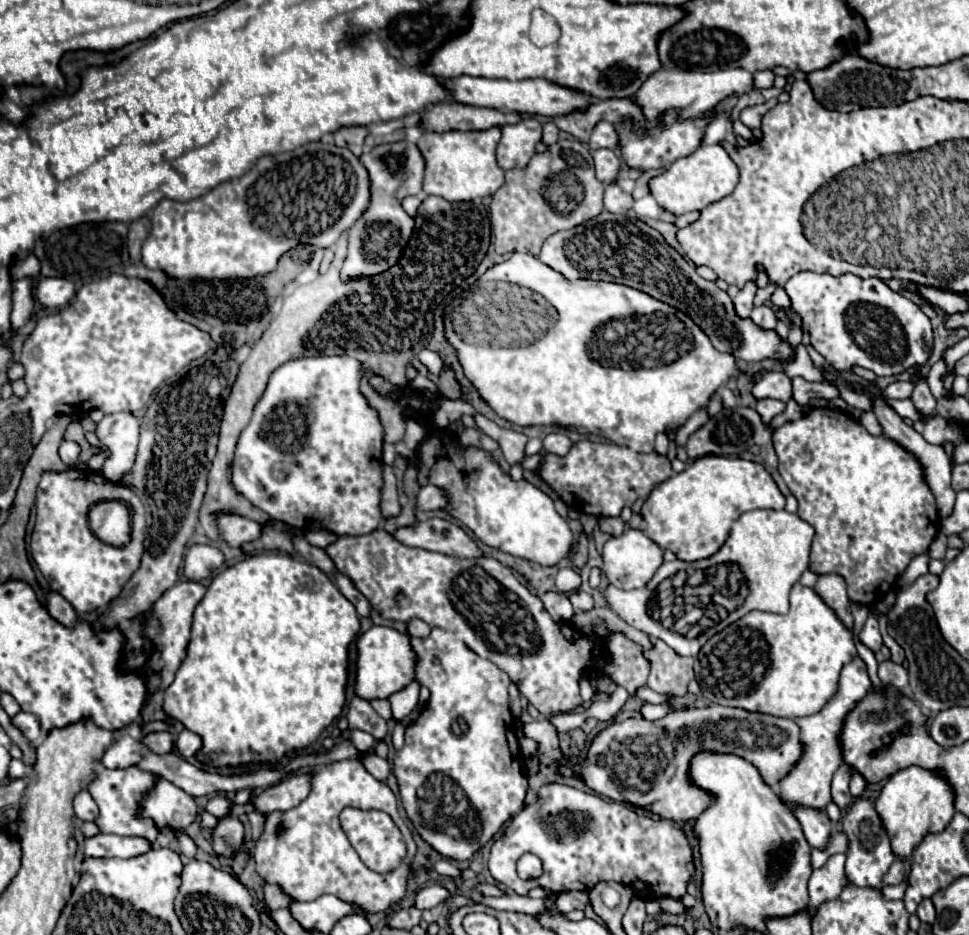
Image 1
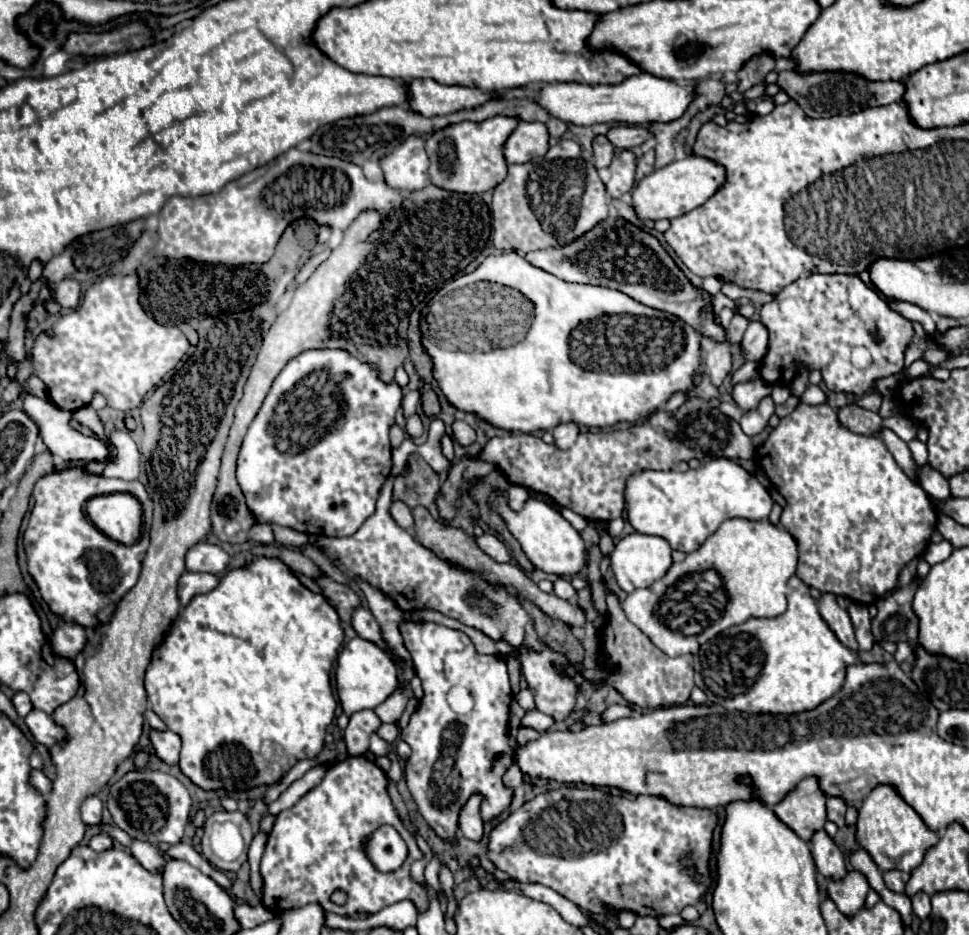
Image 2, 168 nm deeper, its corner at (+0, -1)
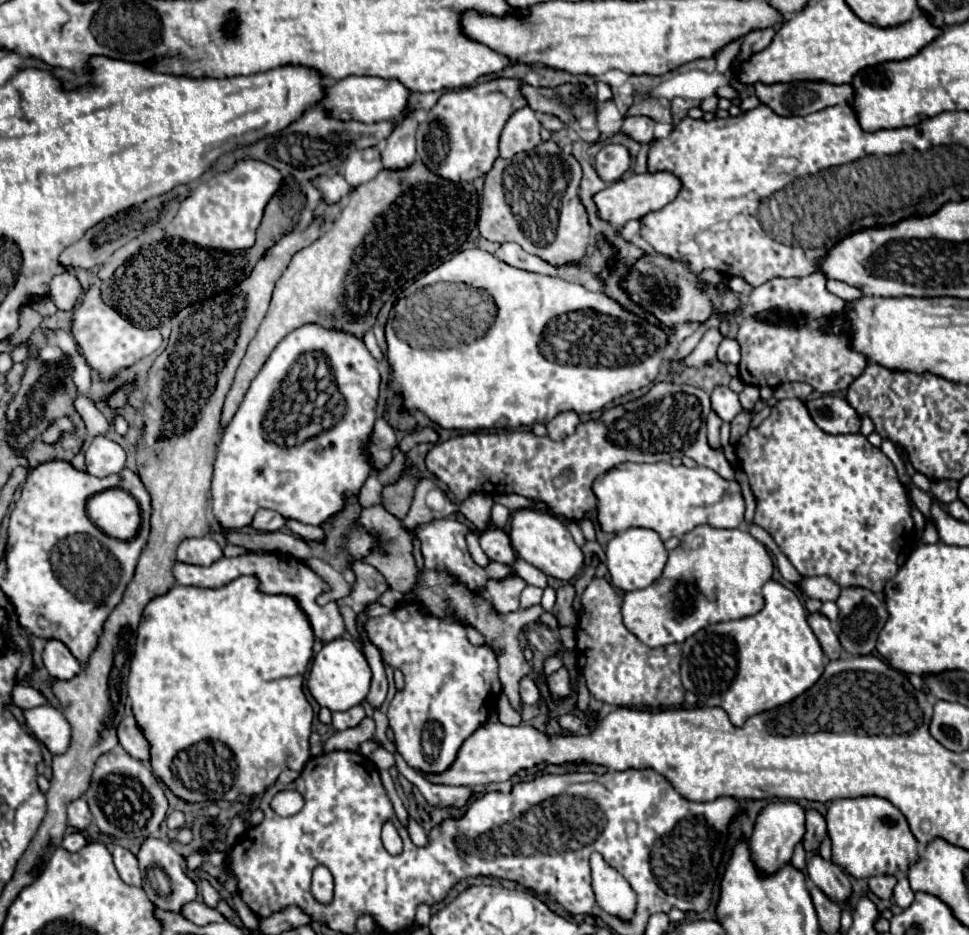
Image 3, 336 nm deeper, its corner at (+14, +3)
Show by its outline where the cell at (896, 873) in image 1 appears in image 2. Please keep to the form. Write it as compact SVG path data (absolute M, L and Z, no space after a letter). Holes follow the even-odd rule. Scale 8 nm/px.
M890 870L890 872L884 872L884 882L886 886L892 890L892 892L904 892L906 888L906 882L910 878L910 874L902 872L902 870Z

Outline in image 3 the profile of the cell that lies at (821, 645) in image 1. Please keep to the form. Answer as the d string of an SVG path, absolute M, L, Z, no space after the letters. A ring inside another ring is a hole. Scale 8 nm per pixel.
M766 582L764 588L764 608L754 614L732 622L712 624L682 644L682 684L686 690L694 692L698 700L706 706L720 706L726 710L734 726L742 726L748 716L764 710L772 710L780 704L794 700L804 694L824 672L824 650L816 640L812 628L806 622L806 610L798 594L780 582Z

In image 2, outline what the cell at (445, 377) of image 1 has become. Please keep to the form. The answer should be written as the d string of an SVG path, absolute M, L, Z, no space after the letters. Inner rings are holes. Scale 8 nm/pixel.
M424 384L422 390L420 390L420 396L422 396L422 410L426 416L434 418L440 414L440 404L438 404L438 396L434 394L432 386L430 384Z

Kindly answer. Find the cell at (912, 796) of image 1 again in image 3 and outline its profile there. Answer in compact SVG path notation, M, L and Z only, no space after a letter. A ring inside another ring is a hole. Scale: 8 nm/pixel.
M860 796L834 800L828 808L826 822L832 838L832 858L854 878L906 874L908 866L918 858L918 840L910 832L904 814L886 798Z

